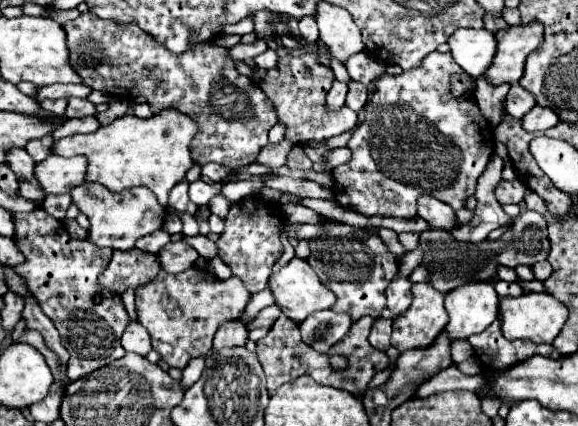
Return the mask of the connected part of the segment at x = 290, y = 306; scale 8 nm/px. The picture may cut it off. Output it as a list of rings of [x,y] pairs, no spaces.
[[[293,259],[269,279],[269,289],[275,297],[275,305],[295,323],[301,323],[307,315],[323,309],[331,309],[335,297],[313,273],[305,259]]]

